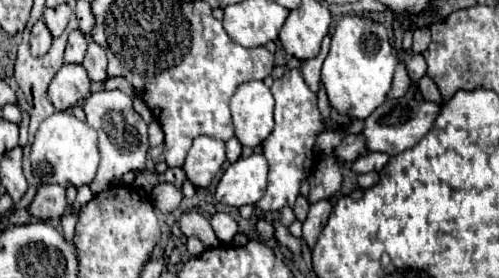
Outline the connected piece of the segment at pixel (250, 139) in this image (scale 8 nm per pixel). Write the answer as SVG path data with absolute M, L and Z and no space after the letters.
M263 81L243 83L231 99L235 137L245 147L259 147L273 131L273 95Z

